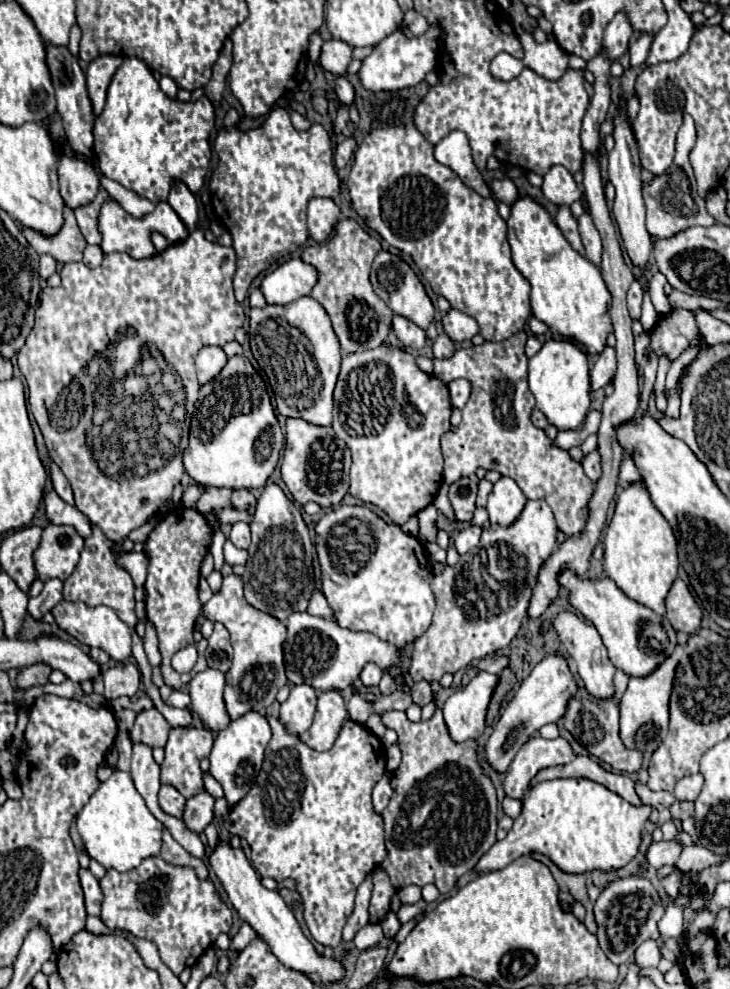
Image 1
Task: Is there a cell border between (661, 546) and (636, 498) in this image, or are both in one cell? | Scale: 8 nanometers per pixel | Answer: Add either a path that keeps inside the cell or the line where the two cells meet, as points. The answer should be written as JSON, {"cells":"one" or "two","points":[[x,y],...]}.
{"cells":"one","points":[[636,527]]}

